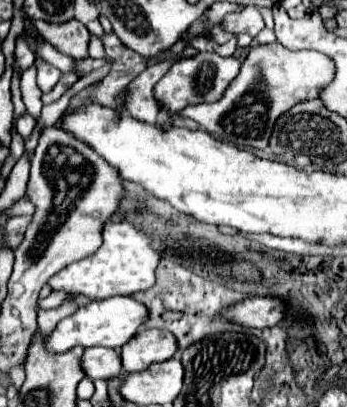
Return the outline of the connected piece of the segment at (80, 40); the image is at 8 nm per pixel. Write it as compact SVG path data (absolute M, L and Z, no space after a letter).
M31 19L31 25L61 53L73 57L73 59L85 59L87 45L89 45L89 31L83 23L77 19L71 19L63 25L59 23L47 23L47 21L35 21Z

